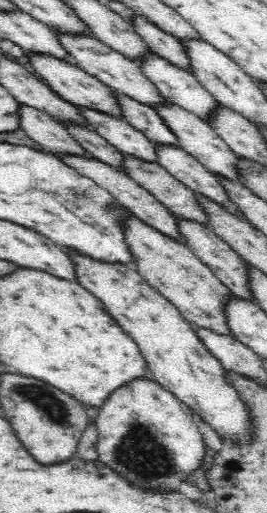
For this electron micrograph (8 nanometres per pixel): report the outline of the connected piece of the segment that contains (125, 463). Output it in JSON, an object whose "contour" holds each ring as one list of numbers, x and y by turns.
{"contour":[[138,380,138,382,130,382,126,386,120,386,118,390,114,390,106,398,106,402,98,408,94,426,98,430,96,442,94,442,98,462,102,462,110,470,114,470,120,478,130,482,130,486,134,486,138,490,154,492,154,494,164,494,164,492,178,490,178,486,182,484,184,478,189,483,200,483,202,475,198,468,202,466,207,445,204,444,204,436,202,436,200,428,194,422,194,413,171,392,162,389,153,381]]}

